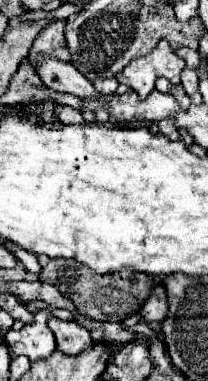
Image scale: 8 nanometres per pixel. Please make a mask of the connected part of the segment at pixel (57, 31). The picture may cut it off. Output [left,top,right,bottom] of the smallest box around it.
[29,21,71,67]

